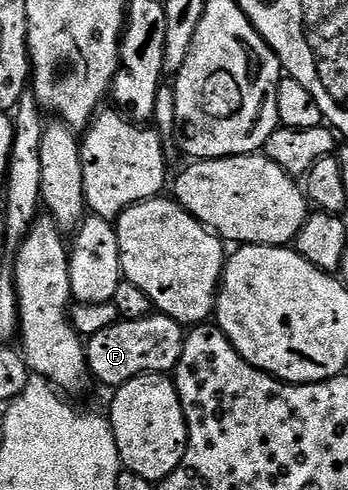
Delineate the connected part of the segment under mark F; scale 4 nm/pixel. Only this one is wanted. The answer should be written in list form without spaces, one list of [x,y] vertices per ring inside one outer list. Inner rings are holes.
[[[155,311],[150,317],[124,321],[120,319],[113,327],[97,331],[97,335],[86,338],[87,365],[91,368],[92,378],[103,385],[118,387],[129,379],[139,377],[142,373],[170,374],[181,359],[184,326],[178,325],[172,317]]]

